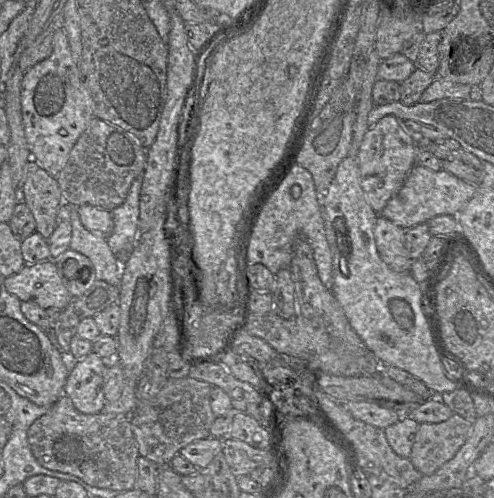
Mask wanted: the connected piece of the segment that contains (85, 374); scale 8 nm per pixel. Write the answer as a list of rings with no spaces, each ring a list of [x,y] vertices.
[[[93,351],[70,364],[64,395],[71,399],[79,412],[98,414],[103,411],[104,369],[105,360]]]

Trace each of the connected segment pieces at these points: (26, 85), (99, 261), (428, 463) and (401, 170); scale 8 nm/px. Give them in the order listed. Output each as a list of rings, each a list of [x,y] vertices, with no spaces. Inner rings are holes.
[[[59,29],[53,34],[53,51],[49,57],[46,59],[38,62],[34,66],[32,66],[30,69],[28,69],[23,74],[22,82],[21,82],[21,111],[22,111],[22,119],[23,119],[23,126],[25,131],[25,137],[28,144],[28,148],[31,153],[31,158],[33,158],[36,162],[40,164],[40,166],[51,176],[57,177],[57,175],[60,173],[60,171],[64,168],[69,153],[73,146],[75,145],[76,141],[80,137],[80,135],[85,131],[85,129],[88,127],[90,121],[93,119],[94,116],[94,101],[92,98],[92,95],[88,88],[84,85],[79,67],[77,65],[77,62],[74,61],[72,57],[72,52],[70,50],[70,45],[68,41],[68,37],[65,33],[64,29]]]
[[[71,206],[72,236],[69,249],[89,258],[95,269],[97,280],[103,280],[120,288],[122,265],[109,247],[107,237],[98,236],[82,225],[77,207]]]
[[[455,413],[440,423],[420,423],[408,459],[422,475],[431,475],[454,457],[470,435],[471,428],[472,422]]]
[[[393,115],[384,116],[366,131],[358,152],[360,185],[367,202],[375,212],[381,213],[391,197],[403,186],[415,165],[416,154],[417,143]]]

